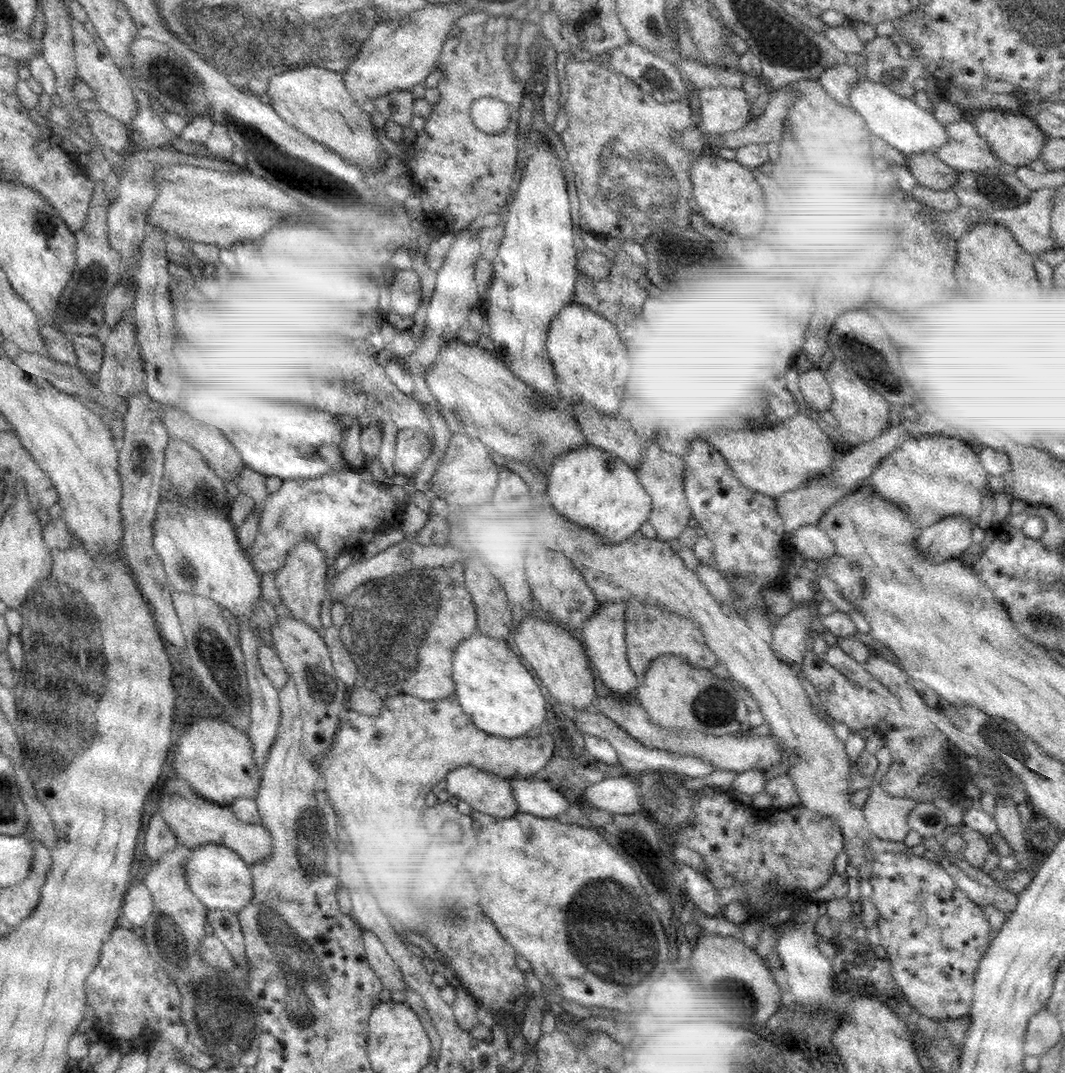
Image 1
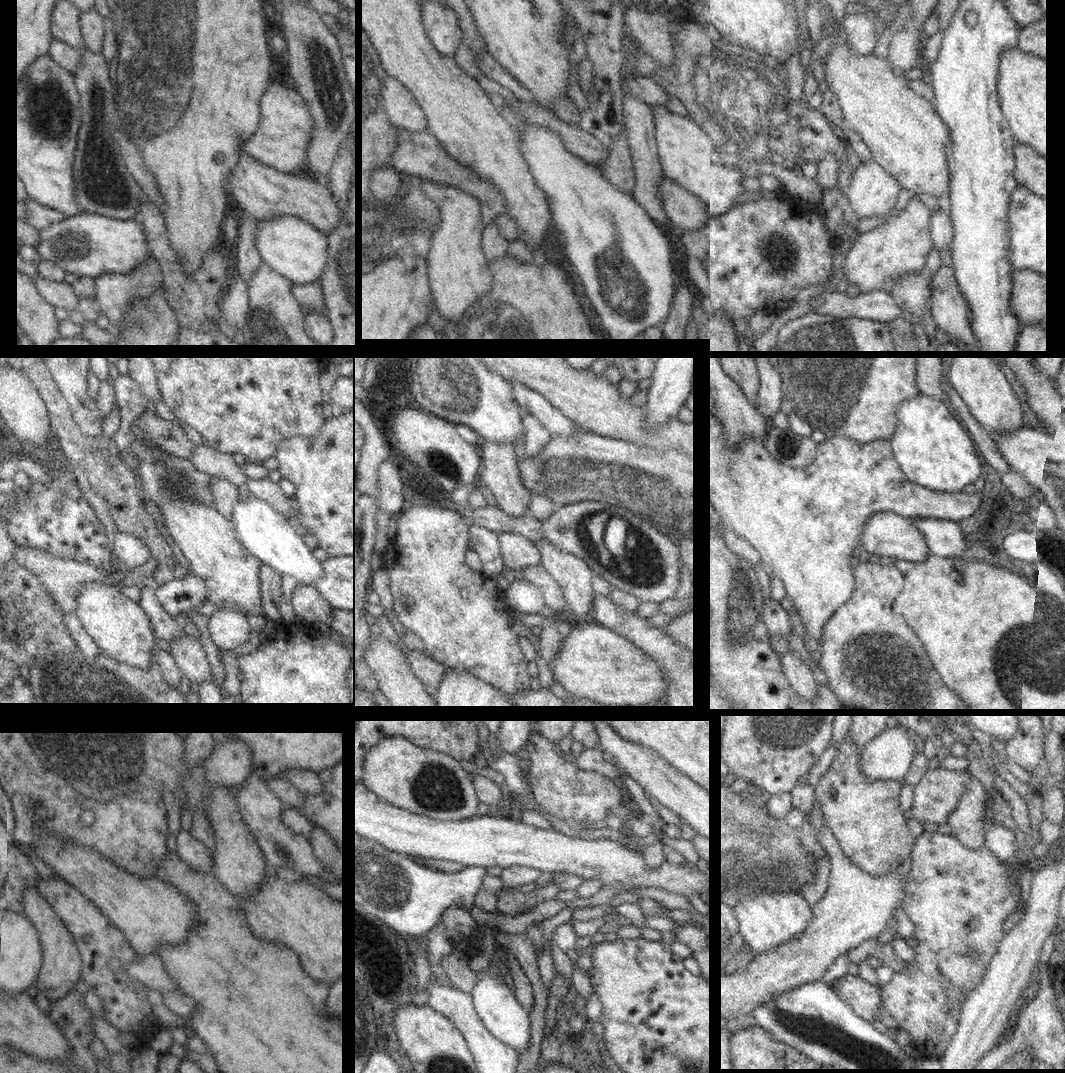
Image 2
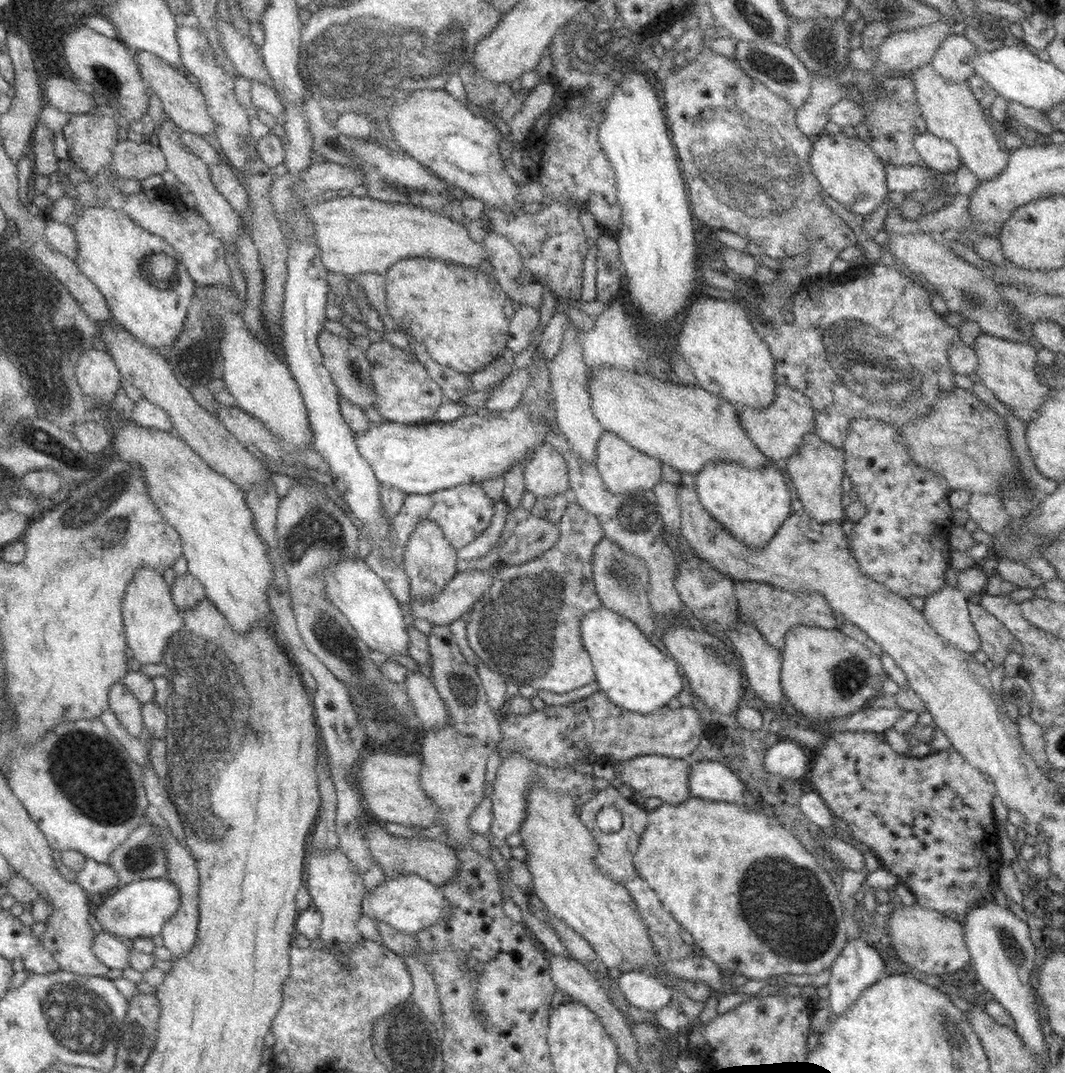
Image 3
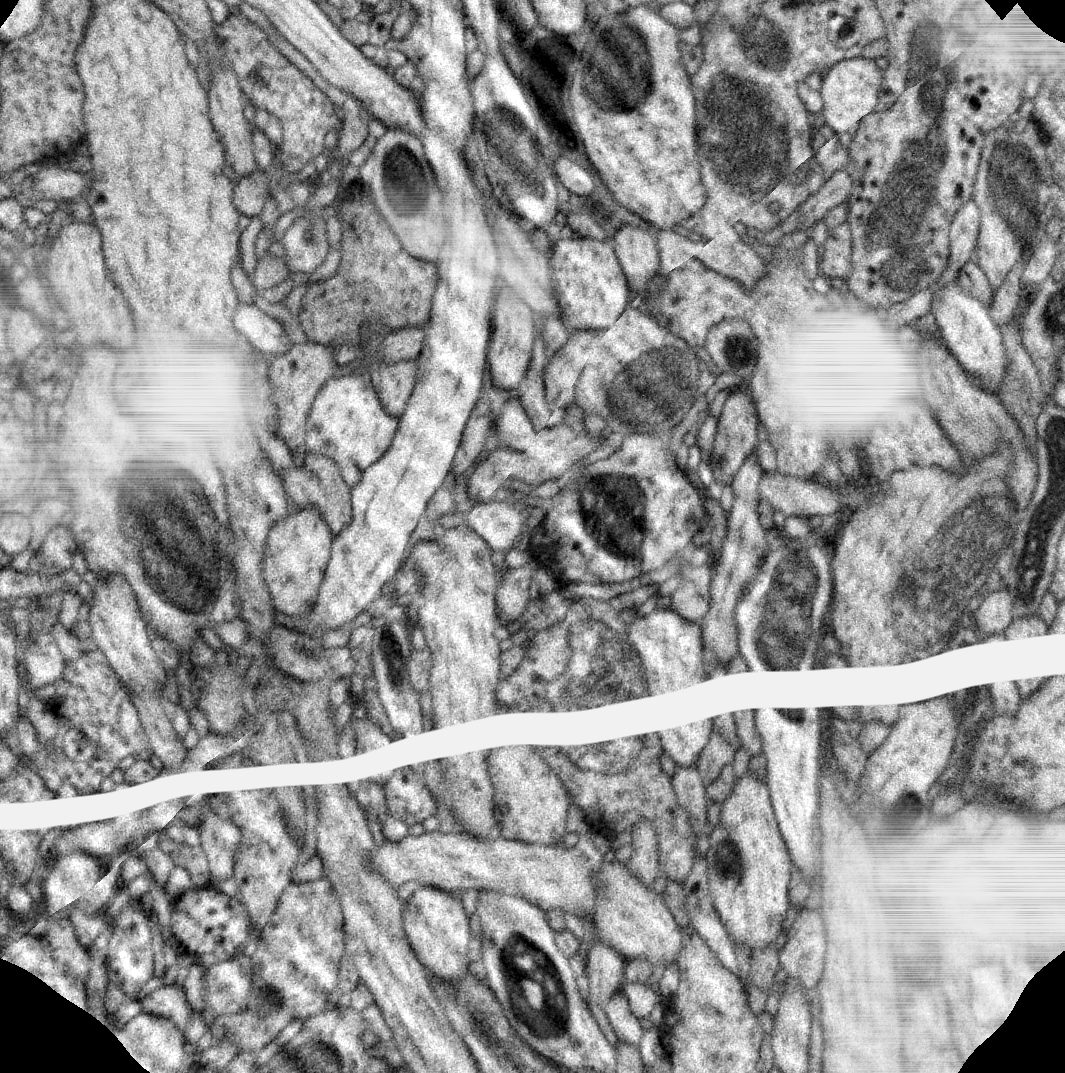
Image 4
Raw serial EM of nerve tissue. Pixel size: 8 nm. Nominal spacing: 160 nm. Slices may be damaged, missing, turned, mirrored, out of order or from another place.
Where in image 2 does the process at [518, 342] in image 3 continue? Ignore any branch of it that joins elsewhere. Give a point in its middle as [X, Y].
[861, 31]

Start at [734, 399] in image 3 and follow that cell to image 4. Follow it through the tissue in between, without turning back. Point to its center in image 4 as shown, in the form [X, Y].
[294, 559]

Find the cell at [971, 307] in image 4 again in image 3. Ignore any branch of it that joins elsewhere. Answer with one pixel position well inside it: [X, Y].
[406, 902]

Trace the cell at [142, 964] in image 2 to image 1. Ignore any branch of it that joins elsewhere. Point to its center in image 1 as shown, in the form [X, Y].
[804, 508]

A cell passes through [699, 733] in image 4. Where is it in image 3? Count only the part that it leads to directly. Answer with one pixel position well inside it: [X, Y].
[419, 459]

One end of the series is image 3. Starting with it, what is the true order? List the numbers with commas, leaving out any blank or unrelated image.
3, 1, 2, 4

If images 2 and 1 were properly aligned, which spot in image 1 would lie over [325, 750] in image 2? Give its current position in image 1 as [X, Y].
[934, 280]

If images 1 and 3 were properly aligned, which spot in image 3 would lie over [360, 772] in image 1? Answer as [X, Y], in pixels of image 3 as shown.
[512, 774]

